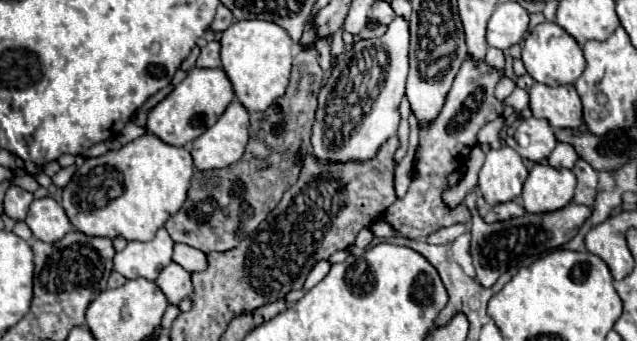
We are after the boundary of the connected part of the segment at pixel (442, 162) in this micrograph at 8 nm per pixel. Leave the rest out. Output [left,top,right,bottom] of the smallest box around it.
[383,55,505,239]

